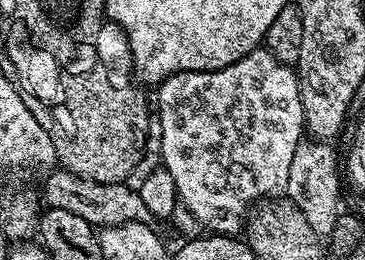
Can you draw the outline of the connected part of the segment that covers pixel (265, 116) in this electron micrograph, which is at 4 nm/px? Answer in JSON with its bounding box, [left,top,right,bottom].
[157,49,305,236]

